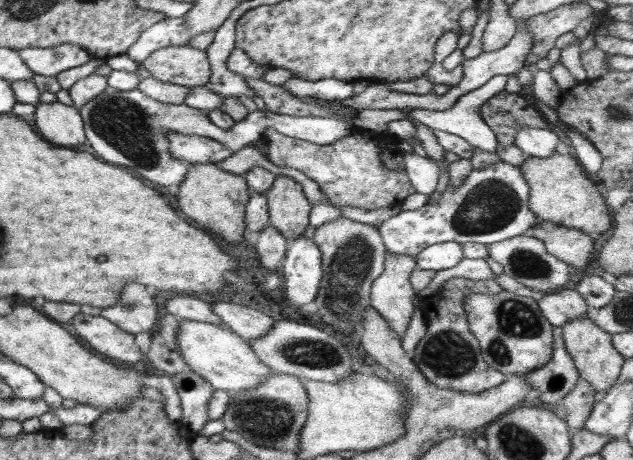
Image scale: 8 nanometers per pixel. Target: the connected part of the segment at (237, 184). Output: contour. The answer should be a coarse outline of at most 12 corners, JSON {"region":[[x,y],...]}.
{"region":[[190,163],[180,211],[228,243],[243,241],[244,176]]}

